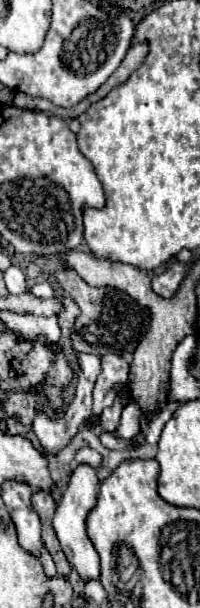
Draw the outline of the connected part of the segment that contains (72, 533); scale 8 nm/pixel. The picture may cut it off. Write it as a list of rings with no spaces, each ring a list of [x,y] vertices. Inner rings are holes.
[[[78,463],[76,469],[70,475],[70,483],[62,495],[62,501],[56,509],[54,515],[54,531],[58,535],[58,541],[62,545],[62,551],[66,553],[68,561],[72,567],[80,573],[82,579],[98,579],[100,577],[100,563],[98,563],[98,553],[92,545],[92,541],[86,535],[86,517],[96,505],[96,495],[98,495],[98,477],[96,469],[88,463]]]

